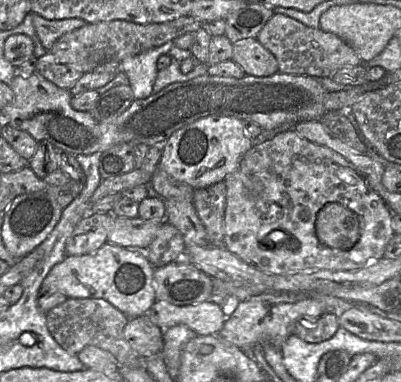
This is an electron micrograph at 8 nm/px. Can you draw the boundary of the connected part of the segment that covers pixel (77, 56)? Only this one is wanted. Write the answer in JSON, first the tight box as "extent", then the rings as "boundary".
{"extent":[50,16,203,74],"boundary":[[[191,16],[150,24],[137,24],[125,20],[87,23],[57,39],[50,52],[58,62],[71,65],[84,74],[108,61],[120,62],[128,56],[172,42],[185,33],[194,33],[201,27],[203,22]]]}

